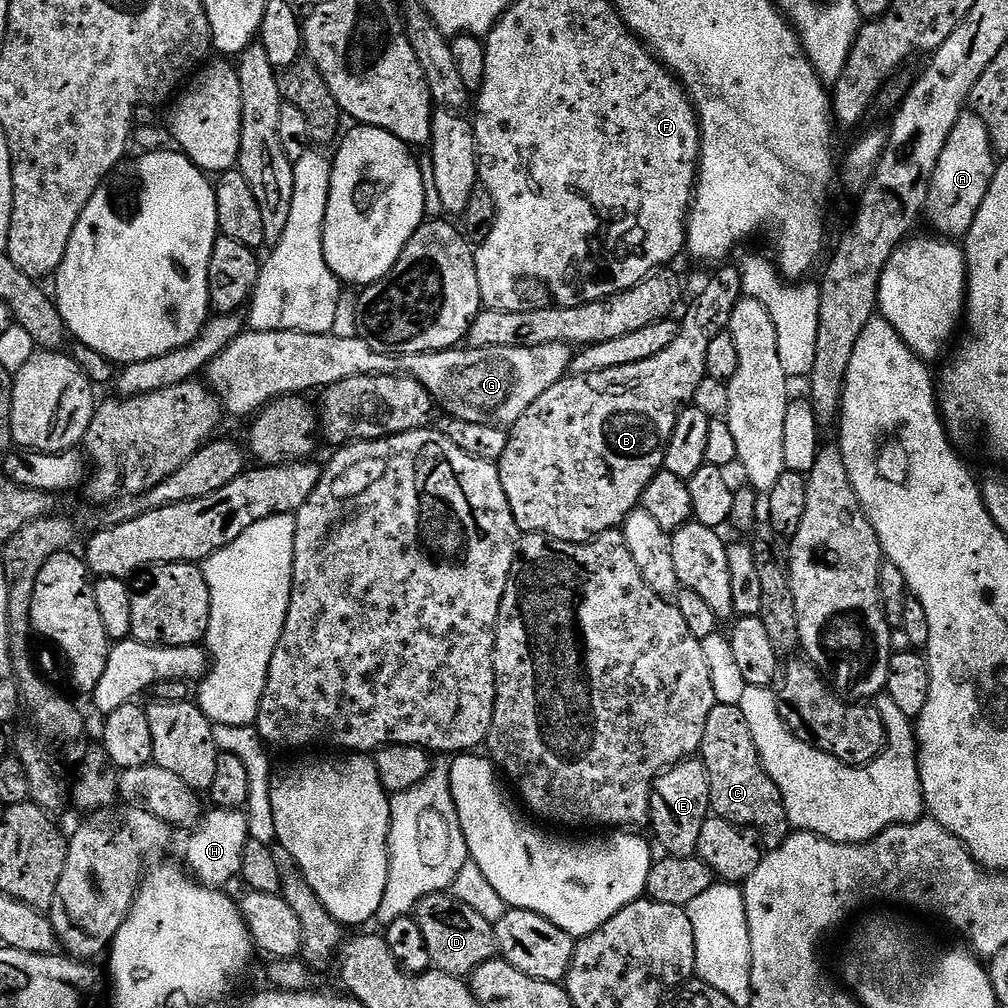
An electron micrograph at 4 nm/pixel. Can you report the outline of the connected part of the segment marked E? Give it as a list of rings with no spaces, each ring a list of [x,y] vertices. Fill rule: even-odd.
[[[681,760],[668,771],[661,772],[652,781],[650,829],[656,835],[655,843],[660,843],[665,848],[663,851],[670,856],[696,856],[698,834],[702,834],[702,826],[708,821],[711,803],[708,775],[703,760]]]

